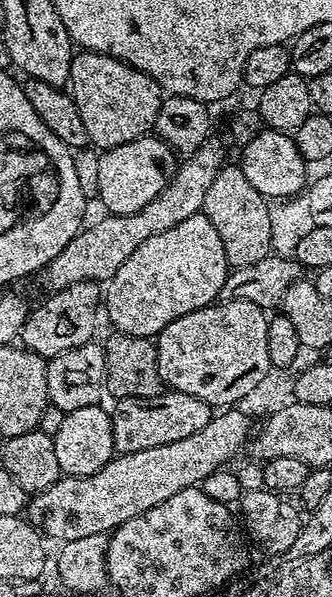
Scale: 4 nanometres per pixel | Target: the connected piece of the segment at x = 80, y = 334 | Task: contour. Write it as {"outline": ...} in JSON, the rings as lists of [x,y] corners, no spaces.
{"outline":[[[97,282],[69,284],[64,290],[55,290],[27,315],[21,331],[21,342],[26,349],[41,355],[45,360],[57,357],[61,352],[83,346],[95,335],[95,321],[101,318],[101,286]]]}

